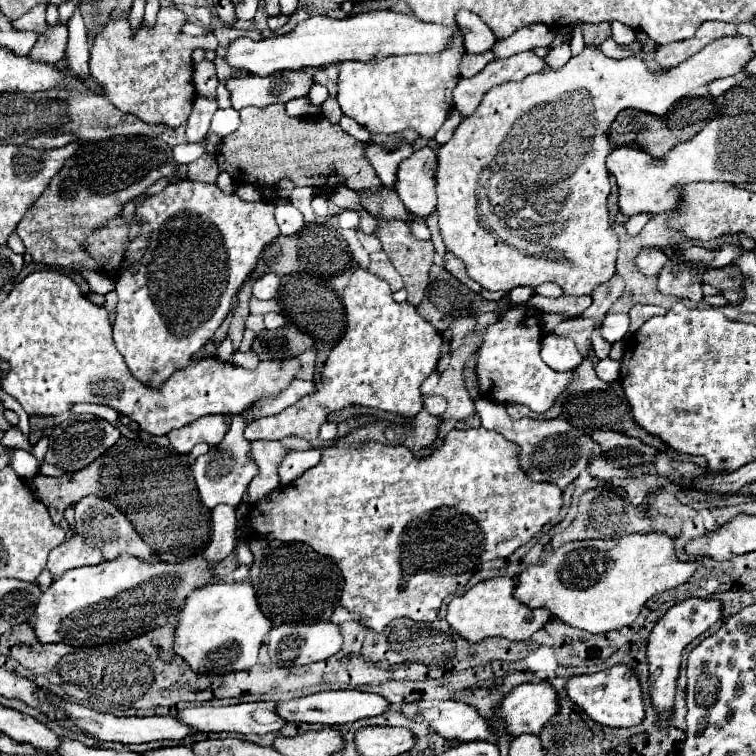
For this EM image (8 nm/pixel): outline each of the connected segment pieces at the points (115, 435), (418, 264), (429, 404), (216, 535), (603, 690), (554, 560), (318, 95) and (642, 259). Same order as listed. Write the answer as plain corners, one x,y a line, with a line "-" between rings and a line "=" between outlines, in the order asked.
101,418
61,422
53,428
53,432
49,436
49,452
43,458
43,464
53,464
53,466
61,468
63,472
77,472
79,468
85,468
87,464
97,460
103,452
107,452
119,438
121,438
119,430
=
379,218
379,230
375,232
375,236
381,240
383,244
383,250
385,254
389,256
389,260
393,262
395,270
403,276
403,282
405,282
405,290
407,290
407,302
411,302
413,306
419,306
419,302
423,300
425,296
425,290
427,290
427,284
429,284
429,268
433,264
433,244
431,240
427,242
421,242
421,240
415,240
411,236
411,230
409,230
409,224
403,222
403,220
381,220
=
431,394
431,396
425,398
423,406
425,406
425,410
427,410
429,414
433,414
433,416
441,416
441,414
445,412
445,408
447,408
447,400
445,400
443,396
435,396
435,394
=
219,504
213,508
213,536
203,552
203,556
211,562
217,564
225,556
229,556
235,548
235,508
227,504
=
623,664
611,666
607,670
595,674
577,674
565,680
565,694
573,704
577,704
589,718
603,726
611,728
627,728
635,726
643,720
643,702
641,702
641,688
637,674
=
667,532
569,542
545,552
537,564
523,570
513,596
529,608
549,608
569,626
601,634
631,624
653,594
685,584
697,568
697,562
681,562
675,556
673,538
=
317,82
311,86
311,90
309,90
309,94
307,94
307,98
311,100
311,104
323,104
323,102
327,100
327,96
329,96
327,88
321,86
321,84
317,84
=
643,248
637,256
637,268
645,272
645,276
657,276
667,262
667,256
659,248

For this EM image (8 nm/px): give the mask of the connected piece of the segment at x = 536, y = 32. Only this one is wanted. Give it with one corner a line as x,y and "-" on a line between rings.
533,24
533,26
517,30
515,34
511,34
505,40
497,40
491,50
493,50
495,58
507,58
509,54
531,50
535,46
547,46
549,48
553,36
555,36
555,32
551,28
547,28
543,24

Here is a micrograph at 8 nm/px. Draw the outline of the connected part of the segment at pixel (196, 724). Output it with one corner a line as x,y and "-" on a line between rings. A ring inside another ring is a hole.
247,702
247,704
233,704
233,706
207,706
197,704
183,710
173,712
175,720
183,720
185,724
191,724
191,728
199,732
239,732
239,734
267,734
267,732
279,732
285,726
285,720
281,720
275,712
275,702

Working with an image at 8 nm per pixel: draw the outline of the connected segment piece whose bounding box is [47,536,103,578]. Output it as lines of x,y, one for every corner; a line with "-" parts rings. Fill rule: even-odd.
73,536
71,540
57,546
49,554
47,570
55,578
59,578
65,570
79,568
79,566
93,566
93,564
99,564
101,560
103,560
103,556
101,556
101,552
97,548
91,548
79,536

